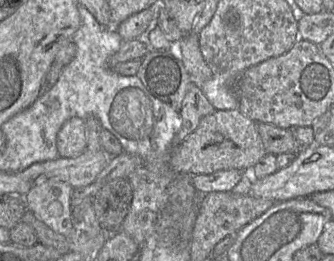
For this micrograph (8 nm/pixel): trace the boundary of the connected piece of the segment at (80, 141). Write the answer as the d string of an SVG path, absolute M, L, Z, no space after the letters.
M79 117L68 119L57 134L57 150L60 157L74 158L87 147L86 121Z

